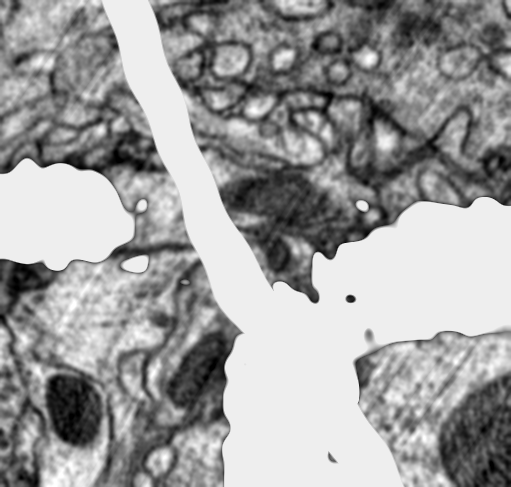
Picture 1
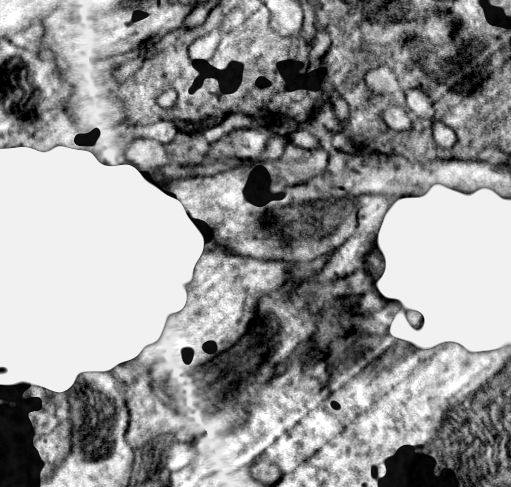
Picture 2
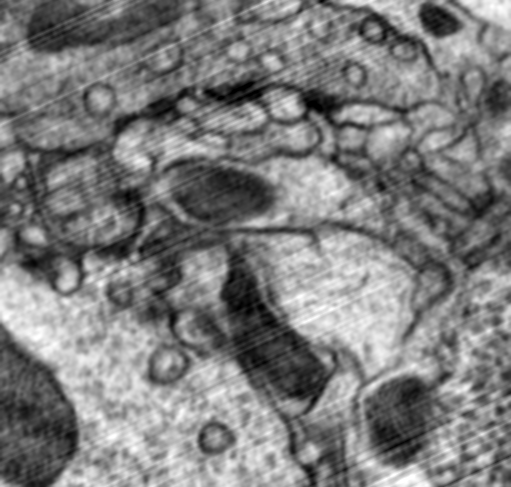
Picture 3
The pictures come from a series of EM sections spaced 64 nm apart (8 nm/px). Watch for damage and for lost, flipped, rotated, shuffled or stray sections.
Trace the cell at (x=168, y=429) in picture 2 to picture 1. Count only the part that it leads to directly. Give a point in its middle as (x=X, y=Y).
(x=130, y=372)

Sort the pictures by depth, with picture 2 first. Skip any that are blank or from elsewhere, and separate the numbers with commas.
2, 3, 1

